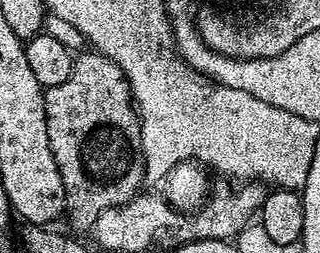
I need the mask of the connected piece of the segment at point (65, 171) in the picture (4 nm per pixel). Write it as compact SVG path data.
M97 51L79 52L74 58L72 75L68 75L68 79L60 83L60 87L45 90L45 94L48 143L56 159L60 179L64 179L64 217L65 220L70 220L71 227L75 229L71 230L75 234L89 234L104 211L131 201L144 185L146 161L142 158L142 125L138 121L138 111L134 108L134 96L130 93L130 84L126 81L124 71L120 71L120 67L112 63L112 59Z

